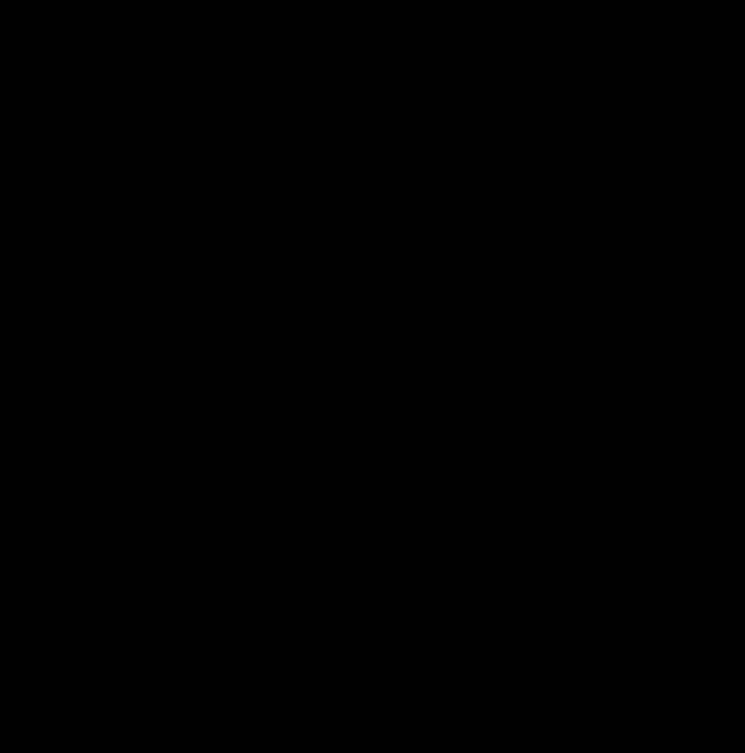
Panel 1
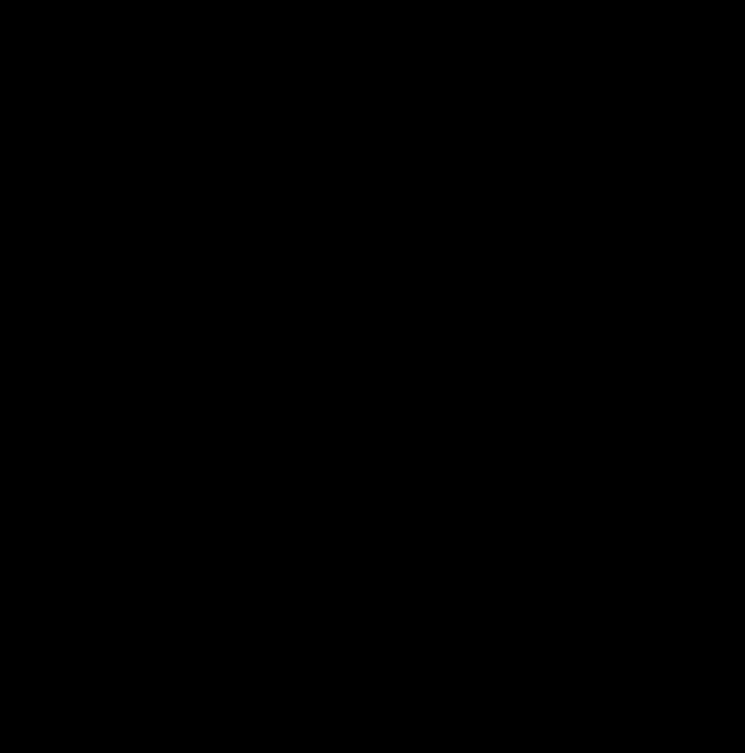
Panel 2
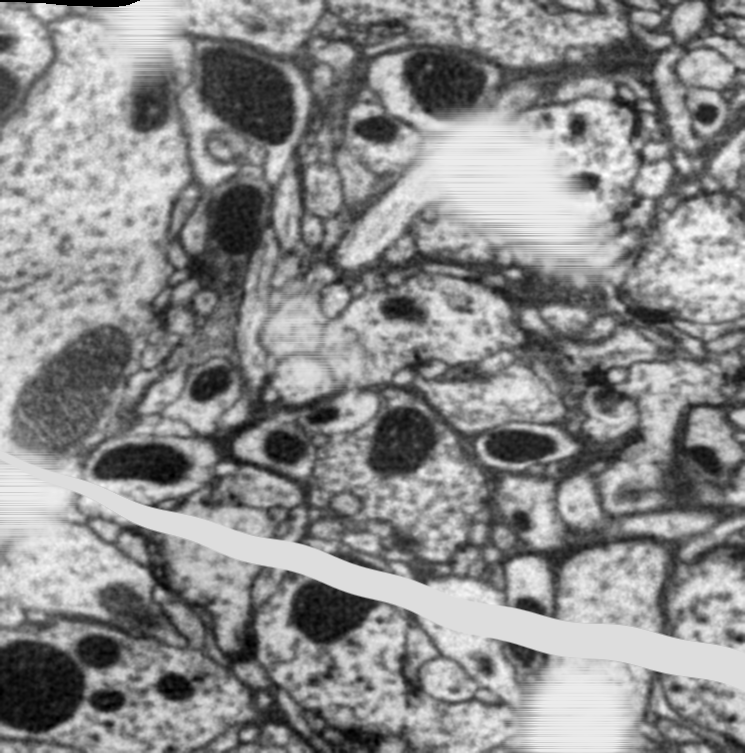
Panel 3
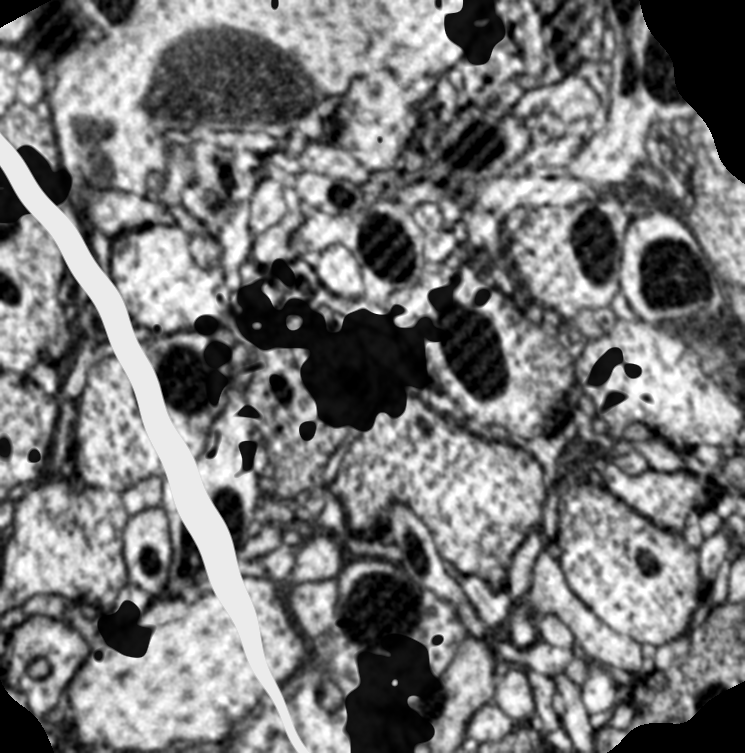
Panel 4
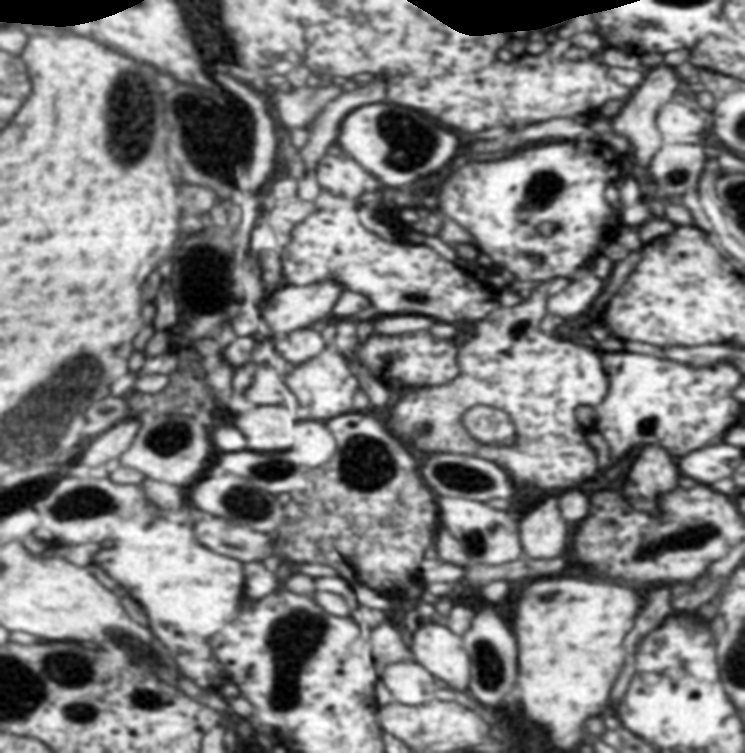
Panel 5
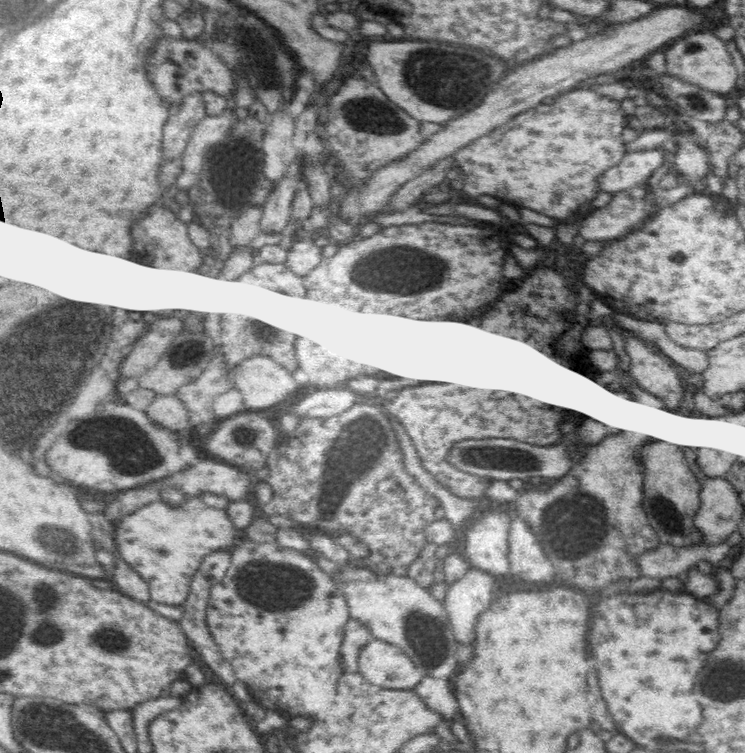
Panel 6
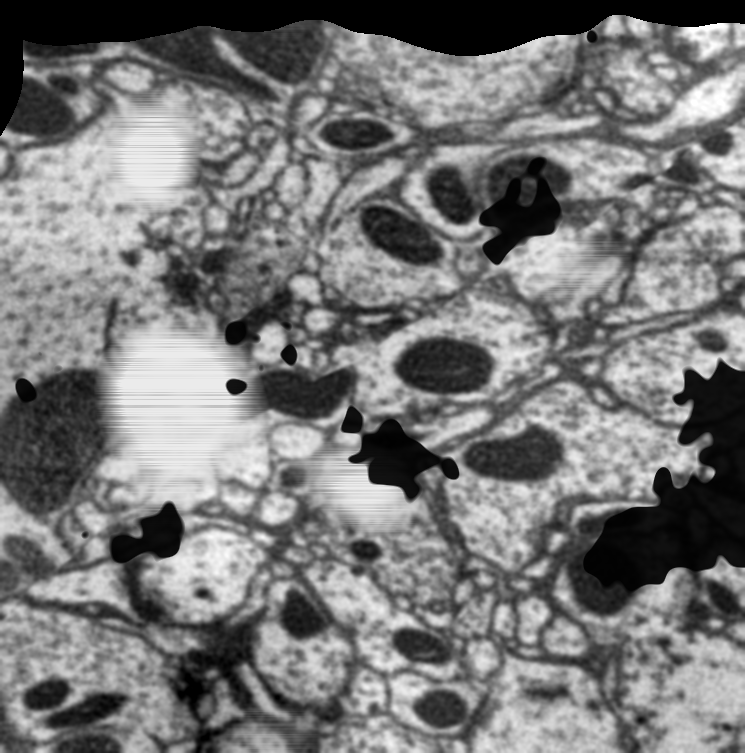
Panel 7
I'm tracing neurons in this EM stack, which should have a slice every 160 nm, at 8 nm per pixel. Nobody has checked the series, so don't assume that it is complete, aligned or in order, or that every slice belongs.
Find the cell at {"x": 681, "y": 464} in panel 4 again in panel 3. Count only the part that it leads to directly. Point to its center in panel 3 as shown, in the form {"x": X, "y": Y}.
{"x": 655, "y": 180}

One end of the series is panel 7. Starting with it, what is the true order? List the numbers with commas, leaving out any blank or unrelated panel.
7, 4, 6, 3, 5

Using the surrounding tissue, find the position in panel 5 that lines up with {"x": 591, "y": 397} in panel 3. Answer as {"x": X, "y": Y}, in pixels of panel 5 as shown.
{"x": 552, "y": 439}

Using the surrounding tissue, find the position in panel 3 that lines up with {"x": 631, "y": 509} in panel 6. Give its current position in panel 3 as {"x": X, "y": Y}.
{"x": 681, "y": 472}

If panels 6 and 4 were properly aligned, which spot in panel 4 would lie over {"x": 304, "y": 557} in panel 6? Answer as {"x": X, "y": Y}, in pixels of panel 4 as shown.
{"x": 232, "y": 395}

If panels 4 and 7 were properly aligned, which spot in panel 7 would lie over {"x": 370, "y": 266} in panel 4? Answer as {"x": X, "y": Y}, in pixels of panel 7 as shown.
{"x": 309, "y": 405}

